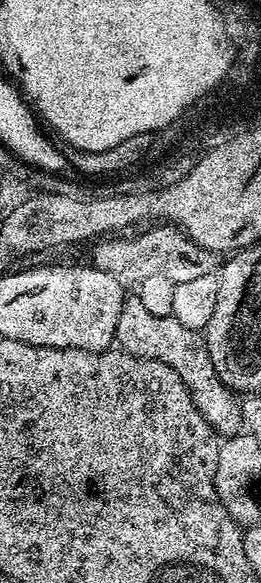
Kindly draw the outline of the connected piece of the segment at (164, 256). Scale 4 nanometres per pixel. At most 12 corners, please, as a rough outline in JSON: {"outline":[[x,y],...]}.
{"outline":[[174,225],[94,244],[90,262],[124,285],[216,274],[216,252]]}

